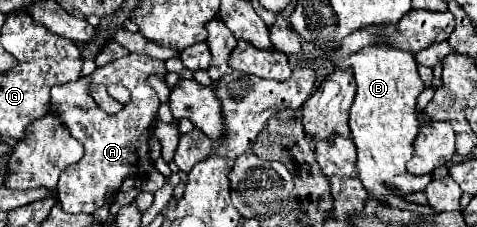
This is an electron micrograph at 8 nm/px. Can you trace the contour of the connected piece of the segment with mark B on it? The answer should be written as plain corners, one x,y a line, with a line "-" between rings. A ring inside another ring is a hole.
374,43
352,53
352,57
340,61
336,67
352,69
356,79
356,97
350,109
350,131
358,147
356,167
364,187
376,201
382,201
382,197
404,197
424,191
432,177
406,173
406,161
414,153
414,139
418,135
416,101
424,91
424,83
416,71
414,53
402,51
390,43
-
386,183
394,185
396,191
384,187

